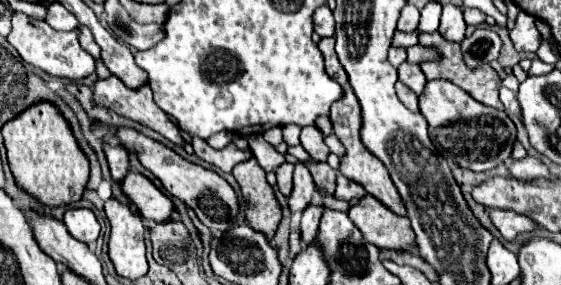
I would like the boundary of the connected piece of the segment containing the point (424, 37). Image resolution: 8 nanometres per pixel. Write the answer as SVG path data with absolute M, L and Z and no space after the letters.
M436 30L434 34L430 34L430 32L420 32L420 34L418 34L418 42L424 44L424 46L436 46L436 48L442 52L442 56L444 56L444 60L440 60L440 62L424 62L424 64L422 64L422 72L426 74L428 80L436 80L436 78L450 80L450 82L454 82L456 86L460 86L462 90L466 90L474 100L478 100L478 102L482 102L482 104L486 104L486 106L498 108L498 110L504 108L502 102L498 100L500 76L496 74L496 70L494 70L492 66L468 68L466 62L464 62L464 58L462 58L462 52L460 52L460 42L450 42L450 40L446 40L438 30Z

